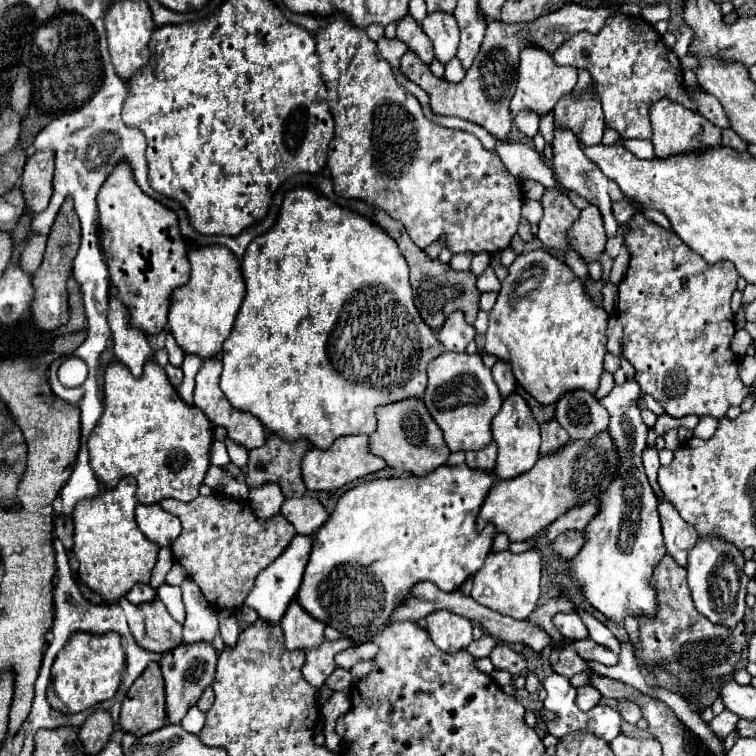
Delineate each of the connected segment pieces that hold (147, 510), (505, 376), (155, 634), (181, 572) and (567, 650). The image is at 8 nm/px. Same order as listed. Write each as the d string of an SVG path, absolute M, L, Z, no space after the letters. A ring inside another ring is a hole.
M137 504L135 508L137 526L149 540L167 548L181 534L181 522L173 514L165 512L159 504Z
M497 360L497 362L495 362L495 366L491 368L491 374L493 374L493 378L495 378L495 382L497 382L499 392L501 392L501 396L503 396L503 398L505 398L505 396L509 396L509 394L511 394L511 390L515 390L515 376L513 376L511 366L509 366L507 362Z
M155 598L155 602L149 602L147 606L121 604L121 608L141 648L163 654L183 642L183 626L171 618L171 614L159 598Z
M174 563L166 575L166 583L172 586L179 586L186 577L185 569L179 563Z
M569 642L569 644L563 648L561 656L559 656L559 662L555 662L555 664L551 666L553 670L557 670L559 674L563 674L563 676L567 676L567 678L571 678L573 674L577 674L577 672L581 672L581 670L591 672L589 666L585 664L585 660L573 650L573 644L575 644L575 642Z

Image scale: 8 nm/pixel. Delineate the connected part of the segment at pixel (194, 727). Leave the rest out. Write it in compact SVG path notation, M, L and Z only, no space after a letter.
M191 706L187 710L187 714L183 716L183 720L181 720L181 726L187 732L191 732L191 734L199 734L201 728L203 728L203 724L205 724L205 714L197 706Z

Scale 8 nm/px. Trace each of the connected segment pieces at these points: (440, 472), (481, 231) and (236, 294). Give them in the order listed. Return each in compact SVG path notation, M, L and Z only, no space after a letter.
M445 464L423 478L367 480L353 486L339 498L329 520L313 534L311 556L297 592L299 604L313 618L337 628L343 636L365 640L379 632L413 584L429 580L443 592L459 590L459 586L483 566L497 536L491 522L483 526L483 530L477 530L479 510L495 482L497 474L493 470L471 470L467 464Z
M333 12L333 14L325 16L325 22L327 22L327 26L323 26L323 30L319 30L319 34L315 34L315 40L317 40L317 54L319 54L321 74L323 74L323 80L327 84L327 90L329 90L327 102L329 102L331 114L335 118L335 138L329 142L329 158L327 158L327 166L329 166L329 172L331 172L335 192L339 196L343 196L343 198L361 198L361 200L373 204L375 208L385 210L391 218L401 220L405 224L411 240L419 248L427 248L429 244L433 244L441 236L447 238L447 246L455 254L457 252L473 252L473 254L489 252L489 254L493 254L499 248L507 248L509 242L511 242L511 236L517 232L517 224L519 224L519 218L521 218L521 204L523 204L521 182L507 172L507 168L503 166L503 162L499 162L499 156L495 152L483 148L481 140L475 134L465 132L465 130L445 128L445 126L439 126L439 124L433 124L431 120L427 120L419 100L395 80L395 74L393 74L391 66L385 60L379 58L377 44L367 36L367 32L363 28L357 28L353 22L349 22L349 18L343 12Z
M221 244L199 246L189 250L191 278L185 286L175 288L169 302L169 326L177 344L187 354L211 358L221 352L223 342L231 334L235 316L245 296L245 282L241 278L241 264Z

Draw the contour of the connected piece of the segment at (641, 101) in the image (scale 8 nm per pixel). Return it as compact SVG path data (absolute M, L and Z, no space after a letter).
M619 14L609 18L607 24L597 32L579 32L569 38L555 54L555 62L561 66L575 66L587 68L595 78L599 88L605 124L617 130L625 140L627 138L651 138L651 124L649 124L649 108L659 98L671 98L691 110L695 110L693 102L685 94L681 68L675 52L663 44L661 34L653 30L639 16L625 16Z

